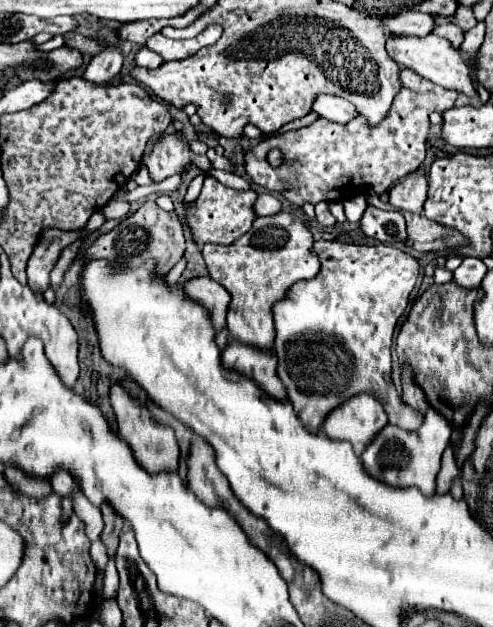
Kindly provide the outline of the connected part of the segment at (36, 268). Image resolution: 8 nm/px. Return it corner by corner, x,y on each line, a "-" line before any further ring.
96,211
82,231
42,231
42,239
38,239
34,253
28,261
28,285
32,287
32,291
44,293
50,285
50,271
54,269
62,249
74,243
74,239
82,239
94,233
102,227
104,221
104,215

